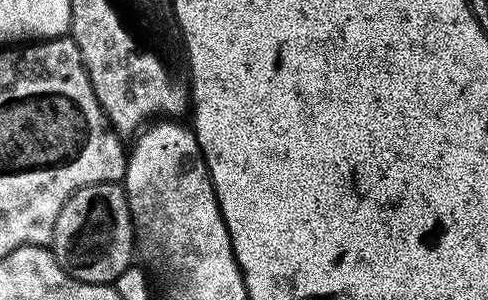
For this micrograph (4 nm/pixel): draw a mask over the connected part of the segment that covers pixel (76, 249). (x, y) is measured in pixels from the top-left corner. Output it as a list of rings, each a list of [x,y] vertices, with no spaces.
[[[94,183],[74,191],[69,201],[65,201],[61,213],[57,213],[57,225],[53,229],[49,247],[61,269],[65,269],[65,273],[77,281],[114,284],[115,279],[125,273],[125,269],[132,267],[137,255],[135,226],[131,220],[126,190],[118,183]]]

